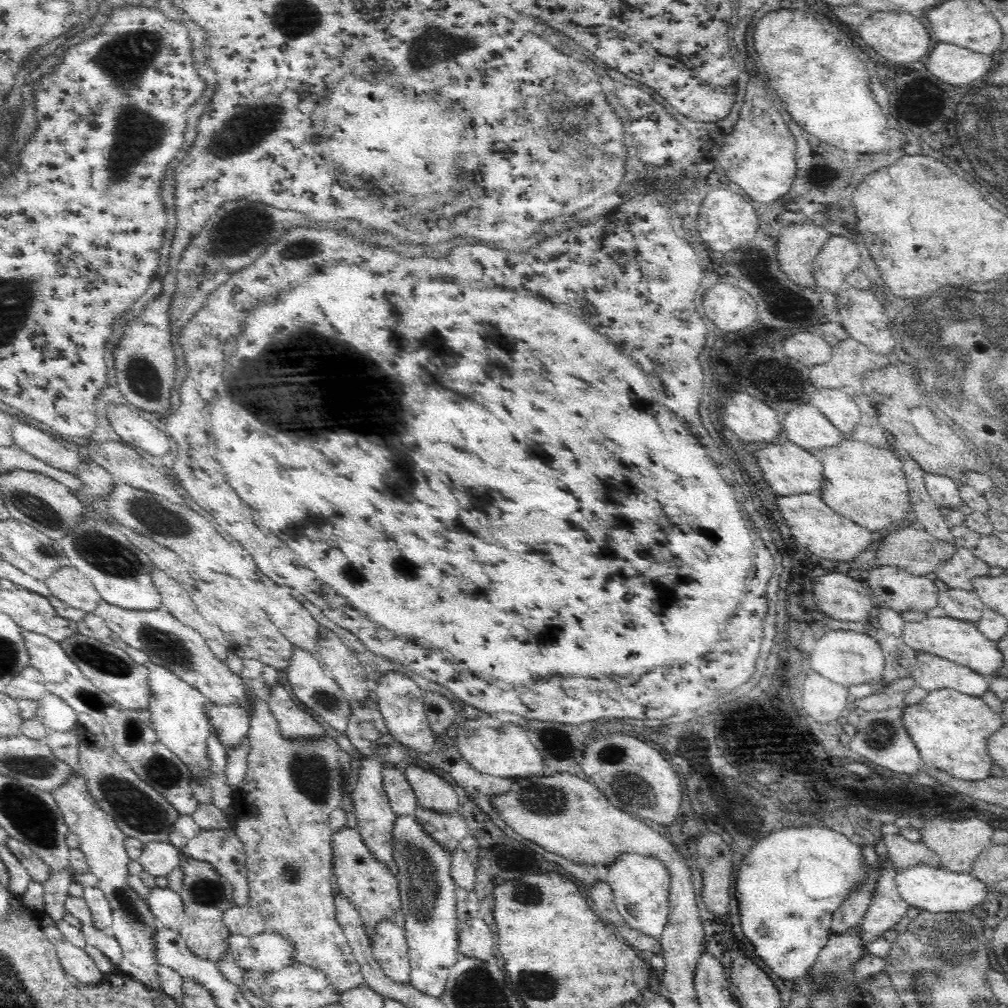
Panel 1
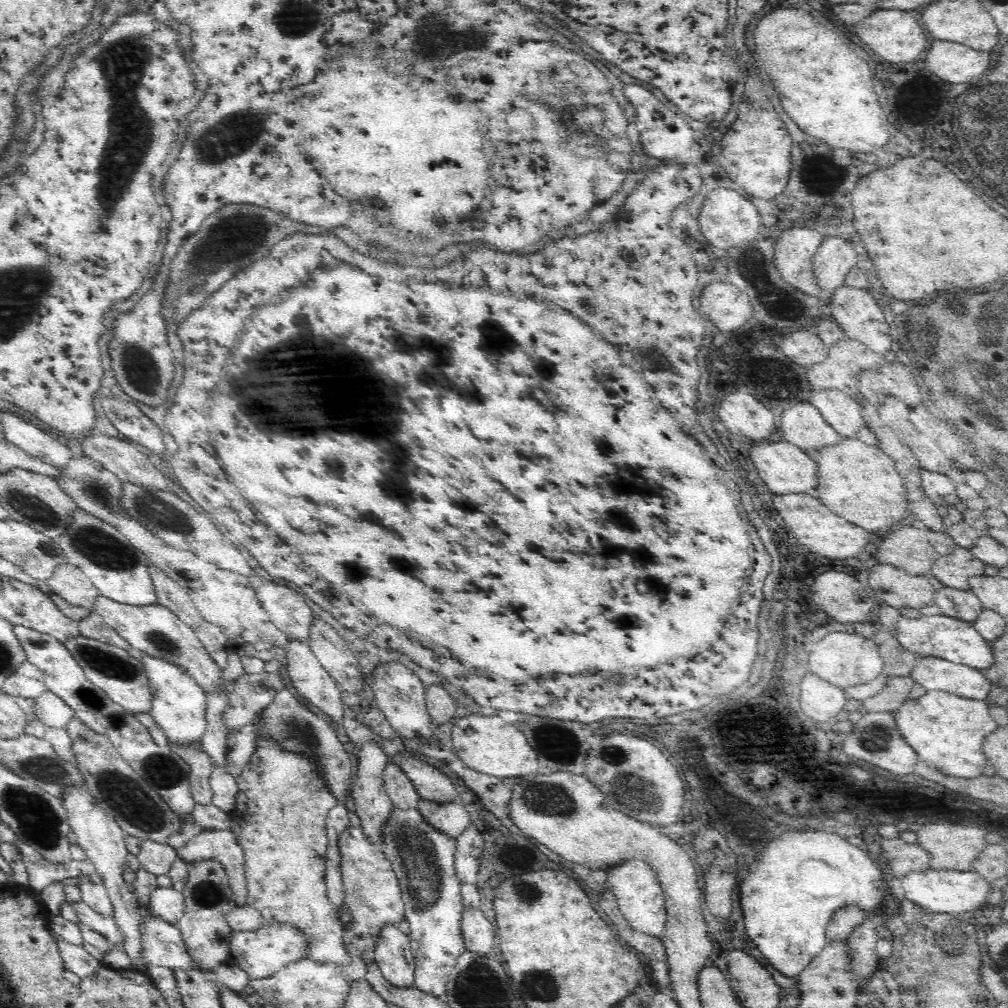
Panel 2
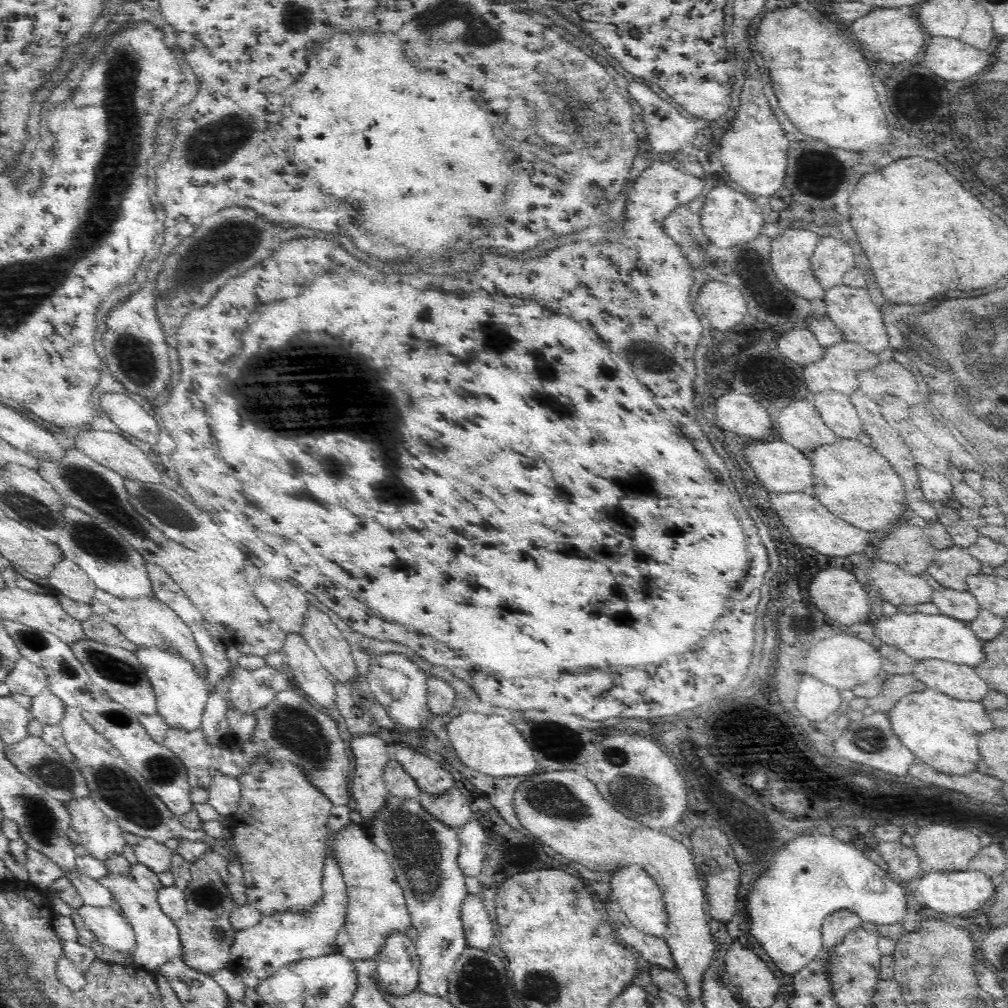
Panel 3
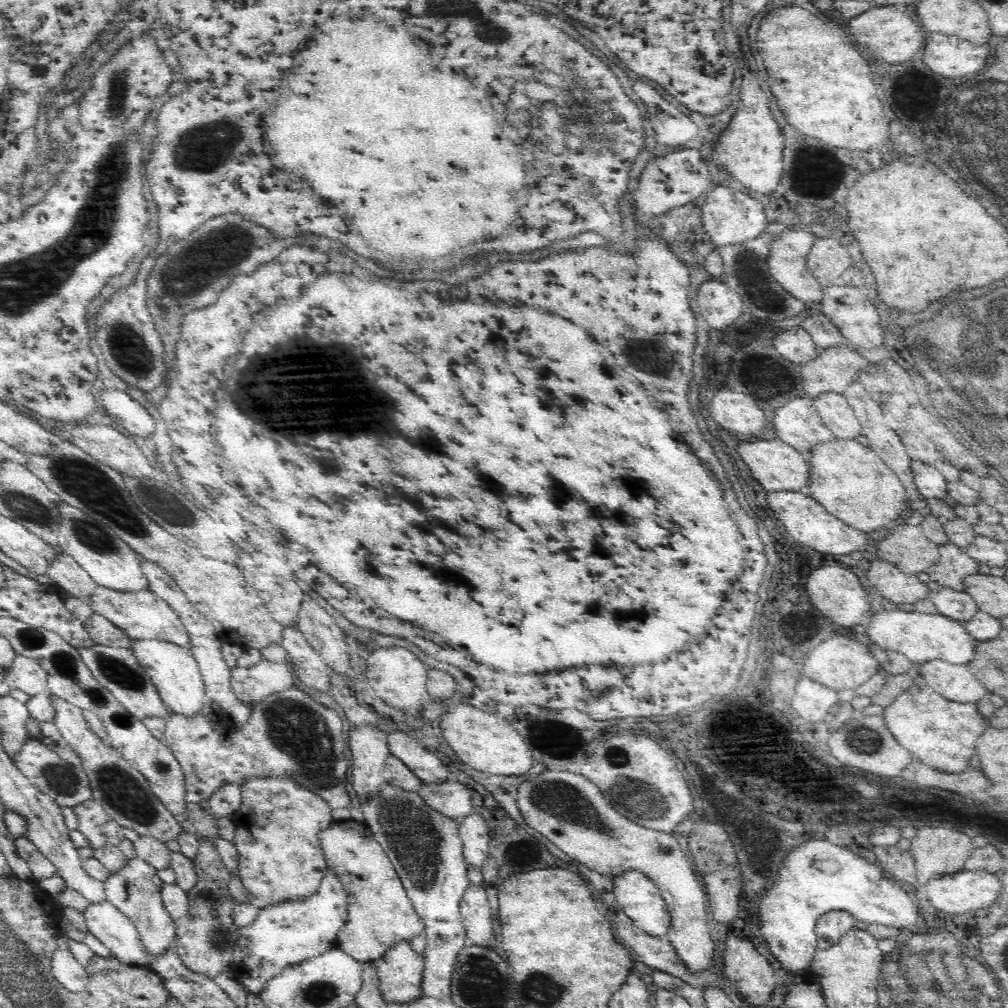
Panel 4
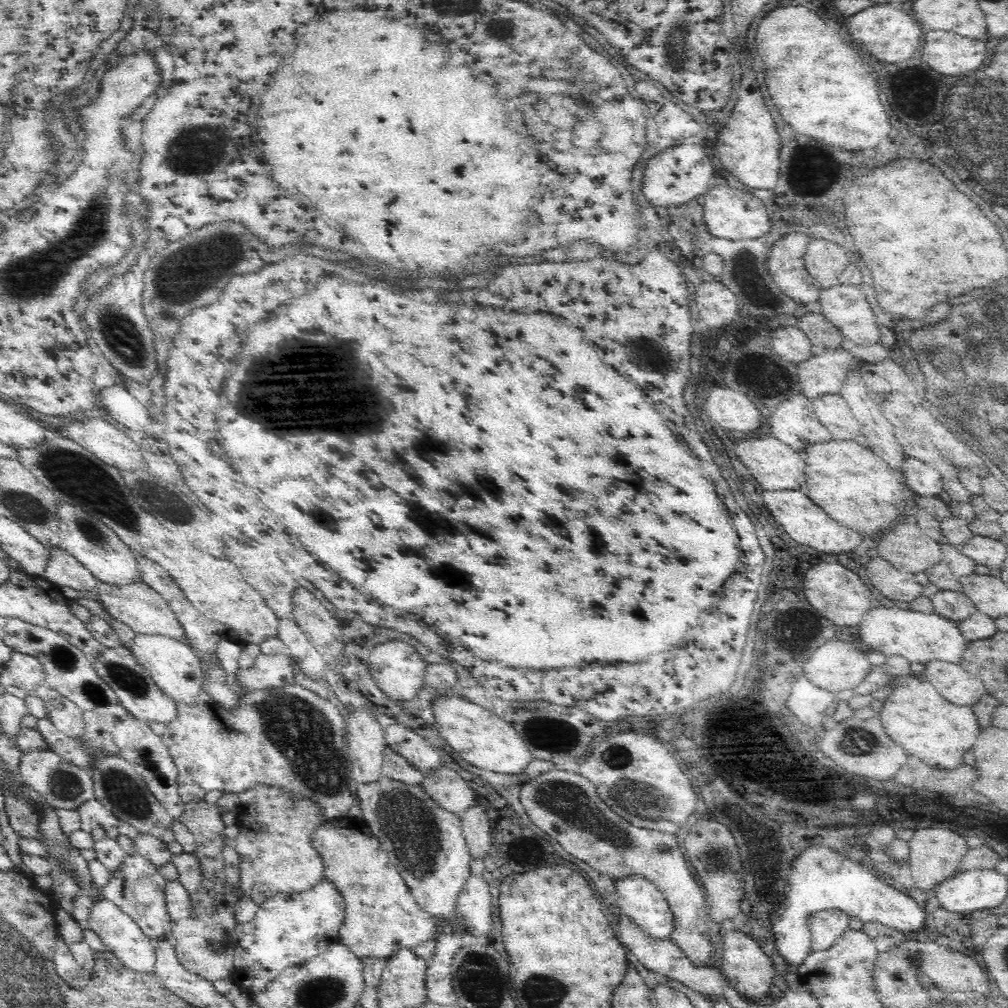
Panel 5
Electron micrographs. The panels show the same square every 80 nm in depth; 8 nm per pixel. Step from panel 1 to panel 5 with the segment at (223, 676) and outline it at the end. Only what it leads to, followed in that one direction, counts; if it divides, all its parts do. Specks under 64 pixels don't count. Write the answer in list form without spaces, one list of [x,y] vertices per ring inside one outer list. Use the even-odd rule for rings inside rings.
[[[142,579],[124,584],[99,581],[95,592],[98,594],[97,601],[107,609],[110,616],[126,624],[134,632],[158,633],[186,642],[184,628],[170,610],[167,600]]]

